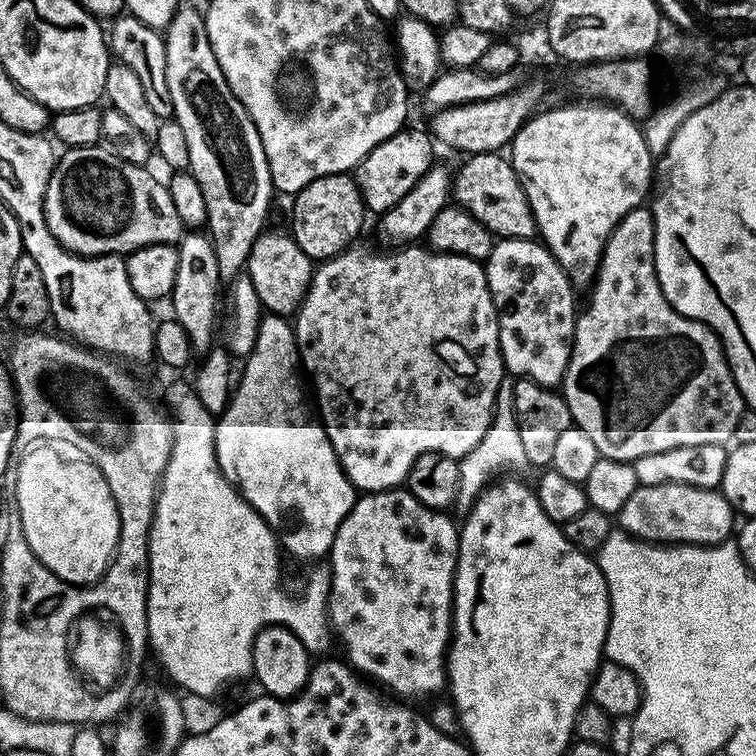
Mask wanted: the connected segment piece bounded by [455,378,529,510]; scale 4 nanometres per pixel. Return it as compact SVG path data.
M505 378L500 383L496 395L496 409L492 412L492 421L478 446L470 450L470 454L459 457L460 485L455 507L467 510L475 504L481 492L493 483L501 474L520 474L523 468L529 467L525 450L522 446L522 437L518 435L518 422L514 418L514 383Z

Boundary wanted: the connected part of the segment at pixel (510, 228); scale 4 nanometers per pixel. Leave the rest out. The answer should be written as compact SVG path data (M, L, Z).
M474 152L465 160L468 161L453 175L451 199L459 207L474 214L474 218L478 218L482 226L492 231L493 237L505 240L533 239L537 235L534 214L530 210L520 175L512 168L511 159L500 152Z

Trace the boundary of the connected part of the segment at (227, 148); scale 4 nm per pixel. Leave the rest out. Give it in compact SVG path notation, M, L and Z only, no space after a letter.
M181 7L168 24L164 45L174 118L182 126L182 134L186 134L192 177L202 186L202 198L206 198L206 232L212 237L221 281L233 282L247 269L250 250L267 225L264 223L274 189L266 150L262 150L262 138L258 138L250 114L230 90L218 58L214 58L212 37L203 15Z

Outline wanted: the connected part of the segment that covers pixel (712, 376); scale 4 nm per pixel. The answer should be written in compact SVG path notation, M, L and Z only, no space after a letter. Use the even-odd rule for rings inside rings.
M651 207L630 210L614 226L590 291L588 305L585 308L583 305L576 317L572 353L562 385L573 425L586 430L601 456L629 462L678 446L727 445L734 437L738 418L744 413L744 395L734 382L719 336L708 325L678 314L666 294L662 294L654 262Z

